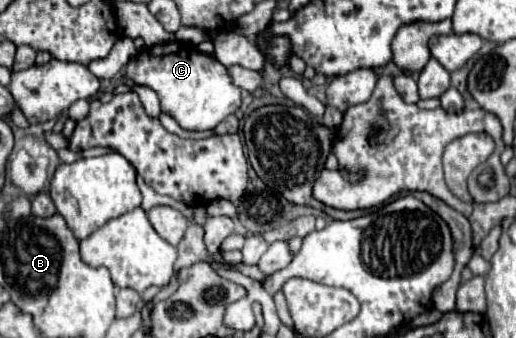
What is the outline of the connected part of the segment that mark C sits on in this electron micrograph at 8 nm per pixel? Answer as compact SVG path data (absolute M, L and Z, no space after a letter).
M171 40L157 46L145 46L127 62L127 74L139 86L157 92L161 110L167 112L185 130L213 130L221 120L241 106L241 90L233 84L229 70L209 54L187 46L187 42Z

